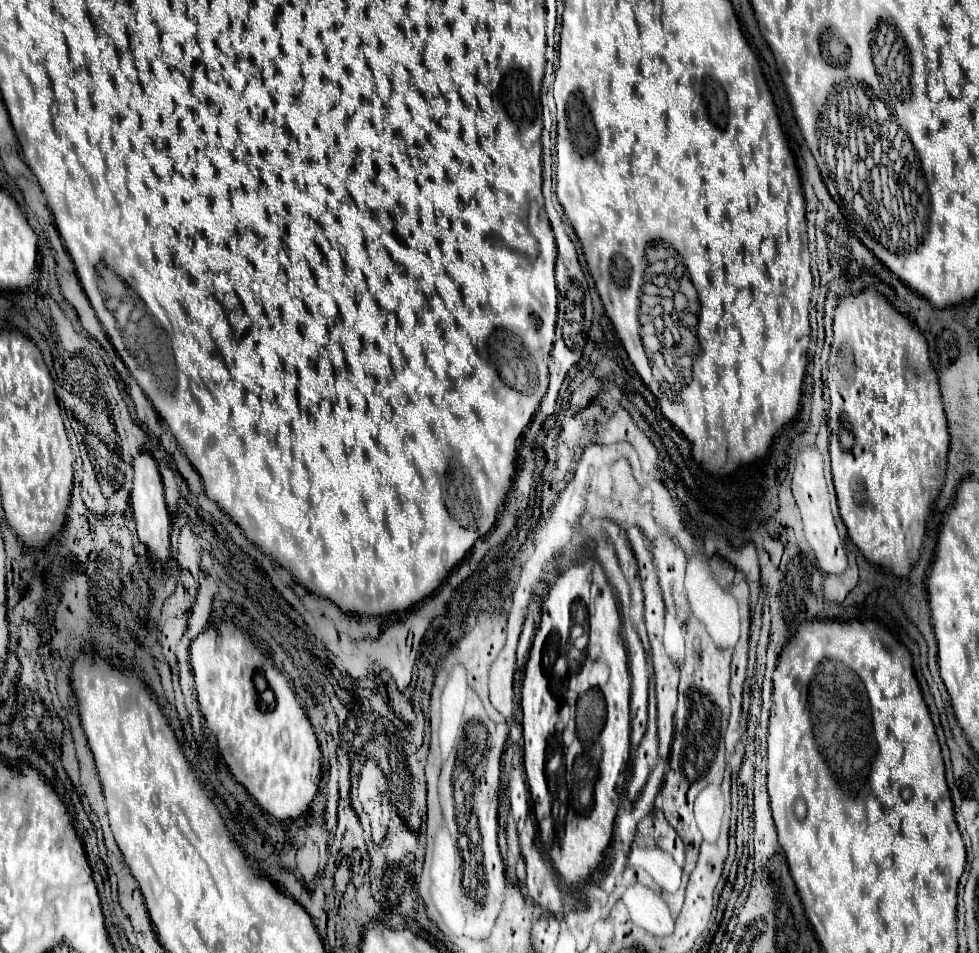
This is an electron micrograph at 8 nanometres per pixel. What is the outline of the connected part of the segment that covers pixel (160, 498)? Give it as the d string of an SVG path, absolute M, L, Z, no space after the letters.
M138 451L138 455L132 461L134 467L134 485L130 493L130 505L132 505L132 517L136 521L138 539L150 549L154 557L158 557L162 563L168 563L170 557L170 511L164 501L164 487L162 477L158 473L156 461L148 451Z

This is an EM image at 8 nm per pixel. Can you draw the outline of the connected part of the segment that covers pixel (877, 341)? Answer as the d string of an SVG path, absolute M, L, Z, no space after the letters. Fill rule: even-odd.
M858 291L858 293L848 293L848 295L840 295L838 303L836 303L836 313L834 313L834 343L832 343L832 351L830 351L830 359L828 359L828 395L830 395L830 411L832 411L832 431L838 437L838 427L846 427L852 435L854 435L854 445L850 449L842 449L840 437L838 439L830 439L830 457L832 457L832 475L834 475L834 487L836 487L836 495L838 495L838 507L840 507L840 515L842 521L848 527L848 535L854 541L854 545L860 549L860 553L880 565L886 571L896 573L898 577L906 577L912 563L918 559L920 553L920 543L926 531L926 519L928 519L928 511L932 507L932 501L936 499L936 495L940 493L942 481L944 481L944 471L946 471L946 457L948 457L948 447L950 447L950 435L948 435L948 425L946 425L946 413L944 413L944 403L942 403L942 395L940 395L940 385L938 385L938 375L932 369L932 363L928 359L928 343L926 337L922 335L922 331L912 325L912 321L908 317L904 317L902 313L898 313L888 299L880 293L880 291Z

